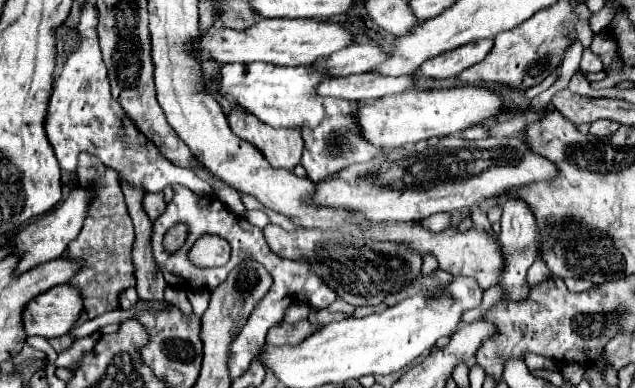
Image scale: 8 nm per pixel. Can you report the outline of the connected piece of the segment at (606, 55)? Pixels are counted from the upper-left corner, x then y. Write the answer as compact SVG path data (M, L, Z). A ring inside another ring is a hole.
M595 34L595 38L593 38L591 50L603 58L603 64L605 64L605 66L609 66L611 60L613 60L615 56L619 56L619 54L617 54L617 42L615 42L615 40L603 40L603 38L599 38L597 34Z

